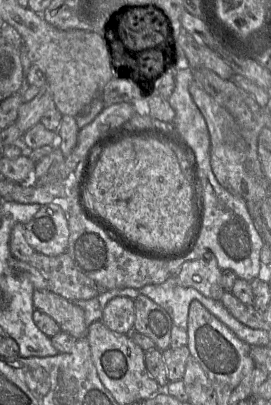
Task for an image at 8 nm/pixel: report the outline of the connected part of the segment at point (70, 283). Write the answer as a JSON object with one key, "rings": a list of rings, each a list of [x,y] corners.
{"rings":[[[34,252],[29,263],[43,275],[50,291],[67,300],[88,300],[108,291],[78,269],[67,252],[58,256]]]}

